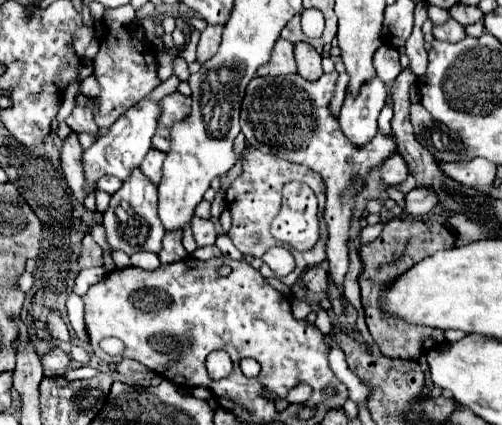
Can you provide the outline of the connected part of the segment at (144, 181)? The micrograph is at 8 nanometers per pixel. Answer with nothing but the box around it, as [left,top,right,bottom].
[102,168,164,272]

